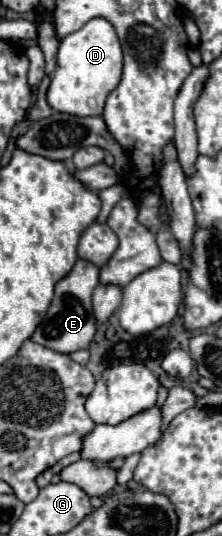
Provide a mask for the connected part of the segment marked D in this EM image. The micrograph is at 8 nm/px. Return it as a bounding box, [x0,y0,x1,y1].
[48,18,122,116]

